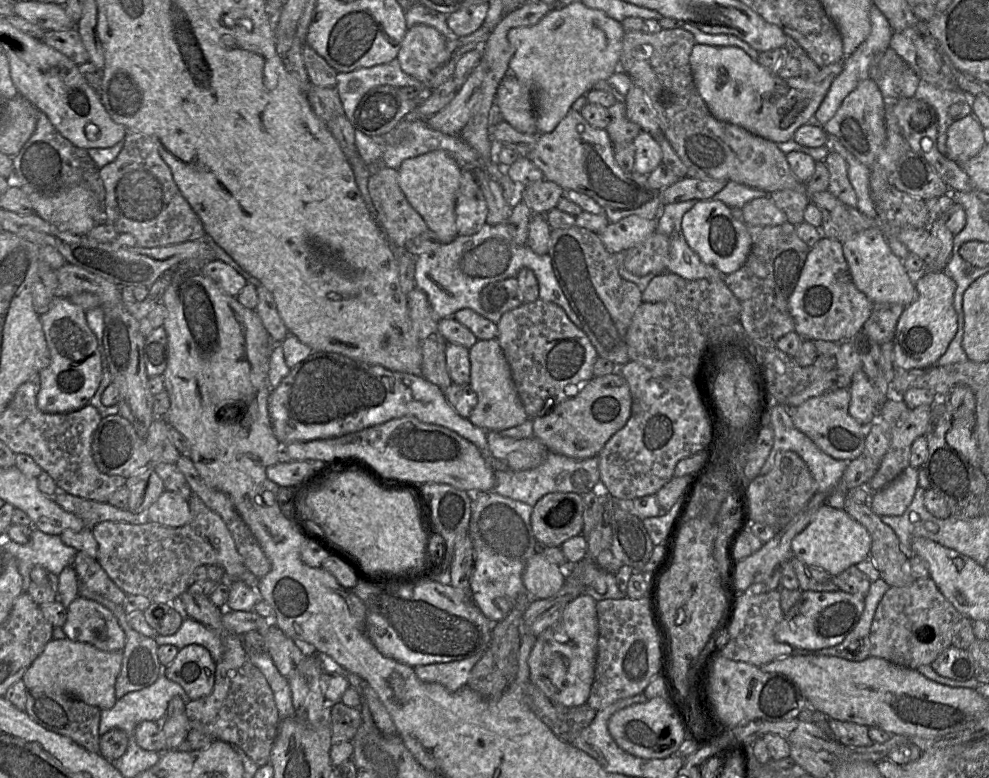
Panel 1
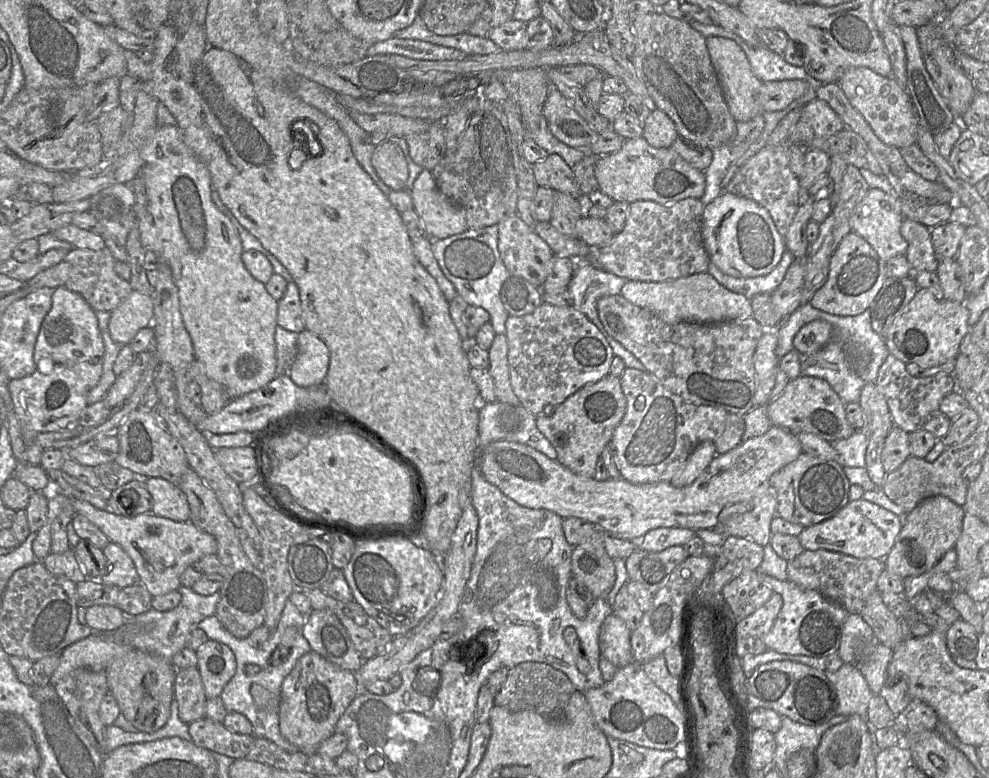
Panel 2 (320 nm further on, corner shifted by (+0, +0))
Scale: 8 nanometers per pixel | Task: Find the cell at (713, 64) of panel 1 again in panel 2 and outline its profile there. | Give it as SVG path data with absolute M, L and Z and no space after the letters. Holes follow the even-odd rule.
M720 36L706 37L706 46L730 114L735 121L748 121L757 114L763 114L758 104L758 91L763 81L753 73L742 48L734 40Z

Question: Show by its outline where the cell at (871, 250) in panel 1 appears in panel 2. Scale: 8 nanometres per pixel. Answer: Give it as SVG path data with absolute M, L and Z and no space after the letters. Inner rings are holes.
M869 188L851 217L851 231L864 238L879 257L887 262L894 256L906 255L908 243L900 232L903 220L900 199L893 192Z

